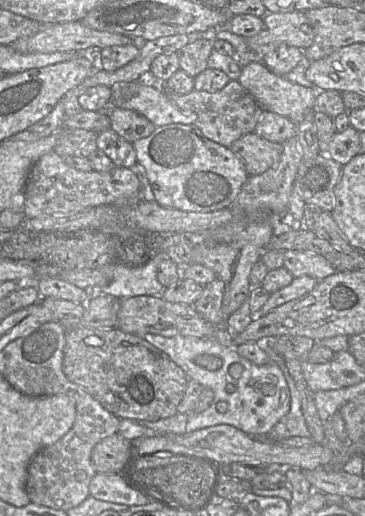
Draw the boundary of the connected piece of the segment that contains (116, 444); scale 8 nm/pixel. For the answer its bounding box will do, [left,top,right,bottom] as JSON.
[91,433,131,474]

